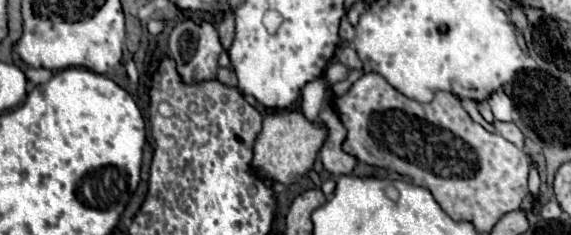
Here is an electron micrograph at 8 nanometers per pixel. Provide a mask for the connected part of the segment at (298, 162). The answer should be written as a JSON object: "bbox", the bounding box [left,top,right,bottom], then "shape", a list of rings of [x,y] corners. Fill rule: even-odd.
{"bbox":[252,111,326,185],"shape":[[[280,111],[268,115],[262,123],[262,131],[254,143],[254,159],[252,159],[252,173],[260,179],[270,179],[272,183],[292,185],[300,175],[312,169],[314,159],[326,139],[326,129],[320,123],[310,123],[298,111]]]}

